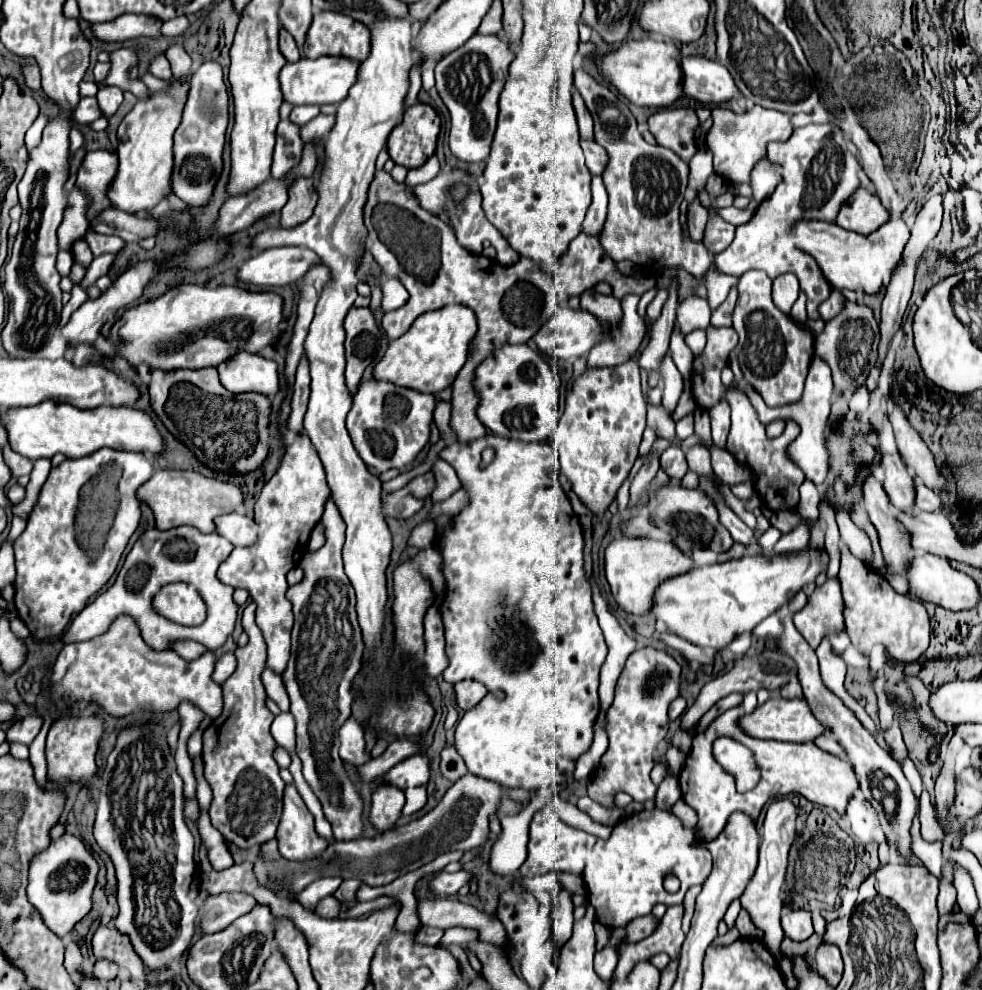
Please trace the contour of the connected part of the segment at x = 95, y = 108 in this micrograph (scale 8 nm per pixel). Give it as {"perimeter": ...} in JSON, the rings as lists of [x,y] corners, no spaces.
{"perimeter":[[[81,97],[77,109],[75,109],[75,123],[79,125],[89,125],[93,121],[97,121],[99,117],[103,117],[97,99],[95,97]]]}

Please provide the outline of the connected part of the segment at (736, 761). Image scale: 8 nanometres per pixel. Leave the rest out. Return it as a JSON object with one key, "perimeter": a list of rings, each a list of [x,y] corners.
{"perimeter":[[[719,737],[713,745],[713,753],[717,763],[735,775],[739,791],[749,791],[759,781],[759,769],[755,765],[755,759],[751,757],[751,751],[737,741],[731,741],[729,737]]]}

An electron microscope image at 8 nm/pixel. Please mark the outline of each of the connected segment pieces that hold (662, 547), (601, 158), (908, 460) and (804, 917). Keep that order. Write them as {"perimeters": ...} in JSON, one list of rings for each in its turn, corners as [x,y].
{"perimeters":[[[[651,537],[613,539],[605,549],[605,577],[611,587],[611,595],[623,611],[635,615],[647,615],[647,609],[651,609],[651,593],[655,593],[655,585],[659,585],[659,581],[685,573],[691,567],[693,561],[673,543]]],[[[581,141],[581,149],[585,153],[587,169],[593,175],[601,175],[603,173],[603,165],[607,163],[607,153],[603,153],[603,149],[595,141]]],[[[891,403],[889,421],[895,431],[895,441],[899,447],[899,453],[907,467],[911,467],[915,481],[925,483],[931,489],[945,489],[945,477],[939,473],[939,469],[933,463],[933,455],[923,443],[923,439],[917,435],[917,431],[909,425],[907,417],[903,415],[901,407],[897,403]]],[[[805,909],[791,911],[781,917],[781,927],[785,937],[791,941],[805,941],[813,935],[813,923],[811,923],[811,913]]]]}

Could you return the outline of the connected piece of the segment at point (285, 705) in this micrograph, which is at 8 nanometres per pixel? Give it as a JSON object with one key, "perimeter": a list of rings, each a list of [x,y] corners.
{"perimeter":[[[265,669],[263,671],[263,685],[265,685],[267,697],[273,699],[281,711],[289,711],[289,697],[287,697],[283,679],[277,673],[271,673],[271,669]]]}

